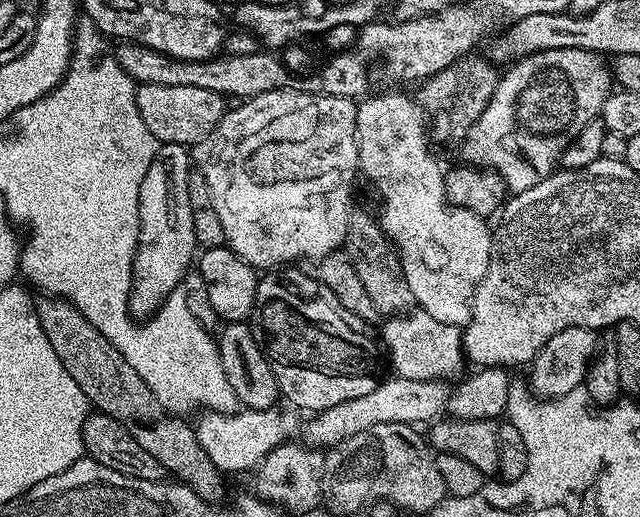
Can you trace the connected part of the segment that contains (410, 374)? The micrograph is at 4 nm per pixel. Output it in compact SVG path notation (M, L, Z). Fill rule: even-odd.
M420 309L394 315L386 318L384 322L380 324L382 327L381 335L379 331L379 339L387 352L388 366L389 363L393 366L394 376L411 381L428 379L449 381L452 380L452 375L462 374L461 366L466 366L467 363L462 328L447 325L443 321L435 321L431 313Z

